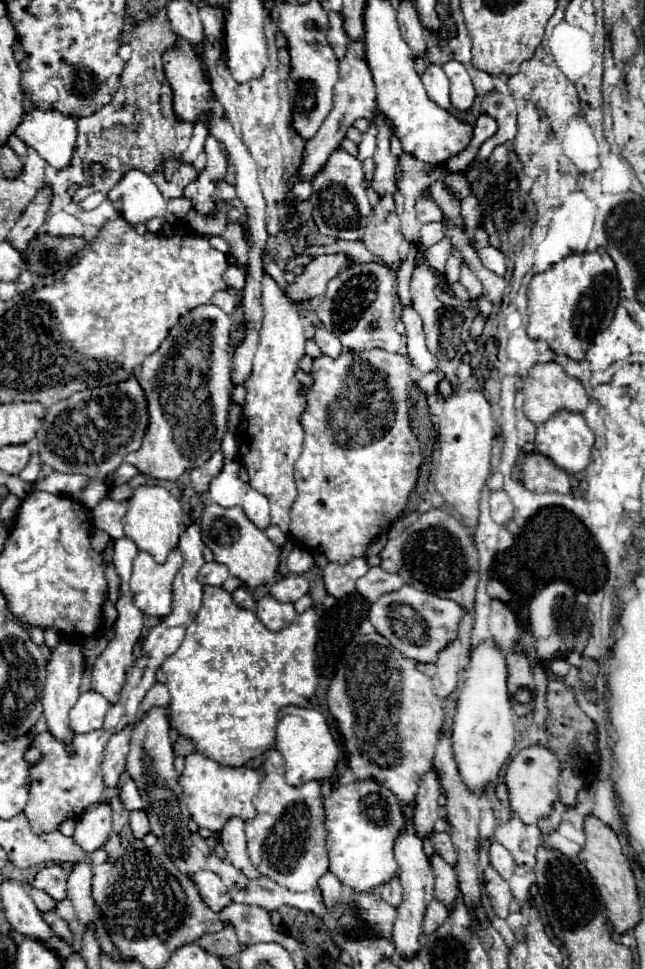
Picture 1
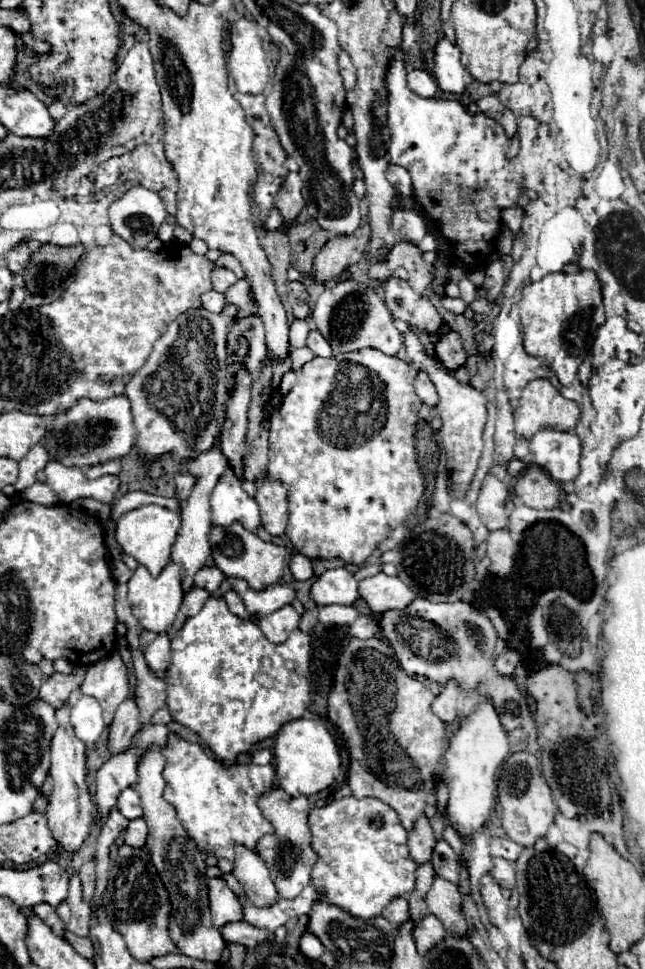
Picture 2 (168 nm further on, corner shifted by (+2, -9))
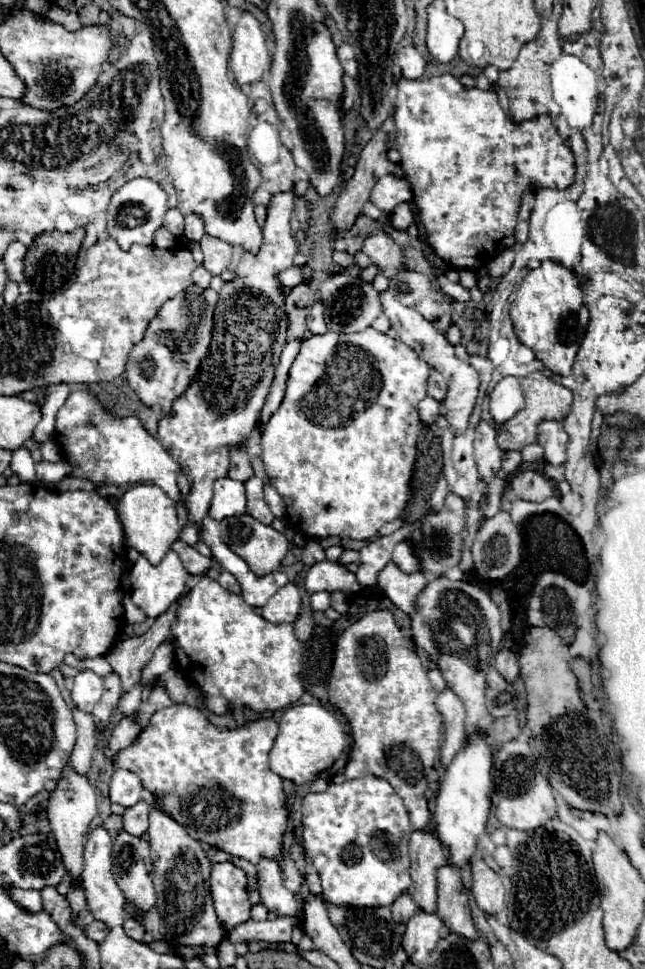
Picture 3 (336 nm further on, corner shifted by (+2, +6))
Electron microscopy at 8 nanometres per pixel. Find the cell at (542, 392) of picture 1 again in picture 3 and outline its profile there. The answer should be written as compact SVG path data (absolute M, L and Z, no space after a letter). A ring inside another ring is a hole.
M540 371L530 373L528 377L522 379L522 393L524 393L524 399L526 399L526 407L500 427L498 447L500 447L502 451L510 451L510 449L522 451L522 447L534 443L534 441L536 441L536 425L538 425L540 421L546 421L546 419L562 421L562 419L566 417L566 413L570 413L572 401L574 401L570 389L566 389L564 385L554 383L552 379L548 379L548 377L546 377L544 373L540 373Z

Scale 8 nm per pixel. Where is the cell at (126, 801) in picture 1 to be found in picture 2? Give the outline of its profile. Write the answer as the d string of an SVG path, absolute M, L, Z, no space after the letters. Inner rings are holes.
M126 788L122 790L122 794L118 796L118 804L116 808L120 810L120 814L124 814L128 820L140 818L142 816L142 806L140 806L140 796L134 788Z

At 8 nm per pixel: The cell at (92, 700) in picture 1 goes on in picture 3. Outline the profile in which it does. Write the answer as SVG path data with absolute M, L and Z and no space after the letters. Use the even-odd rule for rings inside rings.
M82 671L74 677L74 687L70 693L74 705L84 713L90 713L102 697L102 679L96 673Z

